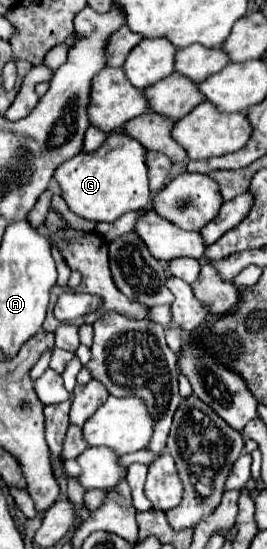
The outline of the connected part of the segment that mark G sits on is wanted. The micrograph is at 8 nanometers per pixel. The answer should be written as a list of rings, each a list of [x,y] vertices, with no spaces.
[[[122,132],[108,134],[108,142],[100,150],[62,162],[54,172],[54,180],[68,208],[92,222],[114,222],[118,216],[140,210],[150,202],[146,150]]]

